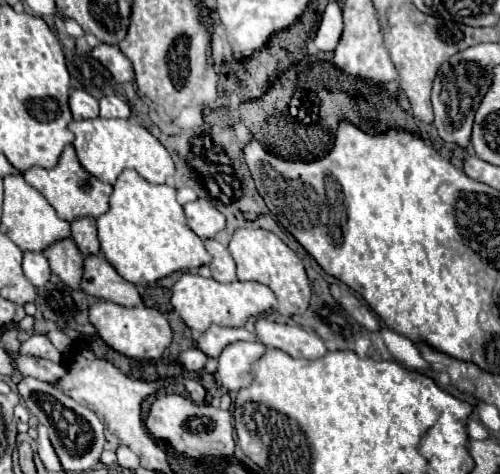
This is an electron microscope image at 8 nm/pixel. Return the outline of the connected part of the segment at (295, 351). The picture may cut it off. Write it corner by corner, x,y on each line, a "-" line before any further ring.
258,318
256,336
268,348
278,348
290,354
292,358
316,360
328,354
324,340
316,332
300,328
300,326
288,326
288,324
278,324
266,318

